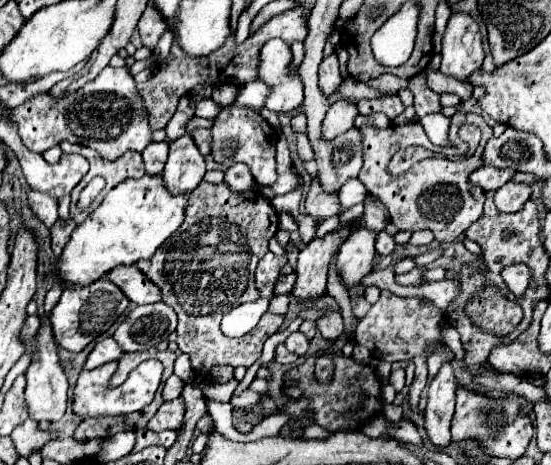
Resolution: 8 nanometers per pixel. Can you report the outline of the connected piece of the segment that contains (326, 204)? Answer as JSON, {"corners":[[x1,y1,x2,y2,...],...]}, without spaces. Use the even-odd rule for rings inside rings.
{"corners":[[318,176,312,180,310,190,306,194,306,212,314,220,318,218,330,218,340,212,340,200,336,192,326,192,318,180]]}

